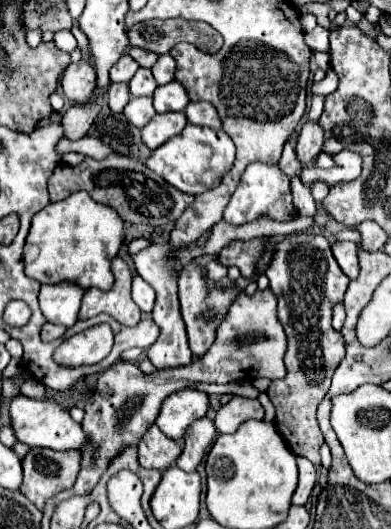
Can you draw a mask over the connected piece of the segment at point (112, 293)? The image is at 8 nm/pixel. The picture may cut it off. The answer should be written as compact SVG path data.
M116 256L112 260L112 274L114 274L114 286L108 292L102 292L98 288L88 288L84 292L80 318L86 320L104 312L124 326L136 326L140 322L142 312L138 310L138 306L134 306L134 300L130 298L132 272L128 264Z

